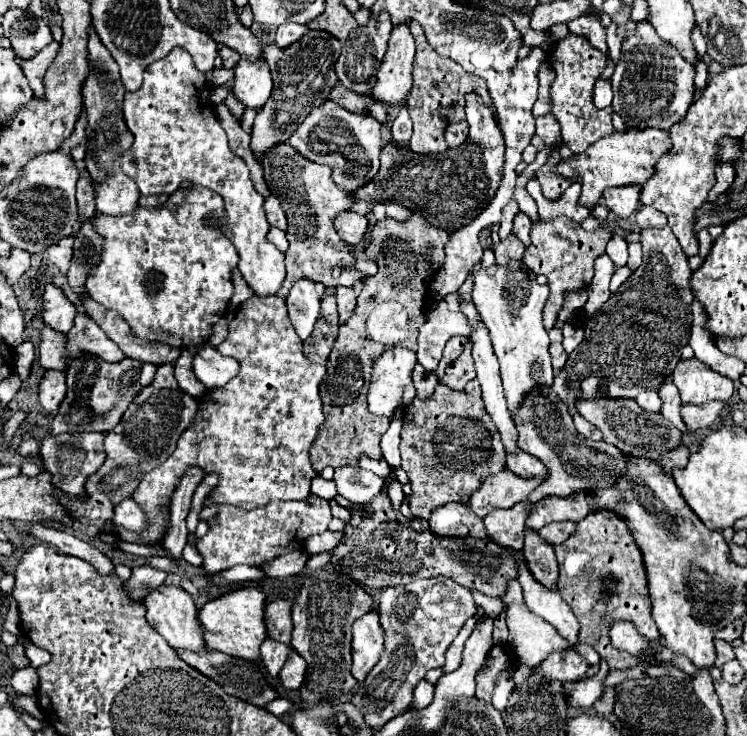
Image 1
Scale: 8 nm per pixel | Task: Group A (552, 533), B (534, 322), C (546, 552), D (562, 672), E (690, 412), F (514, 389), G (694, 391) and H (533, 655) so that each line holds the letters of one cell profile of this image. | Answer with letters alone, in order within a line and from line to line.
A
B F
C
D
E
G
H

